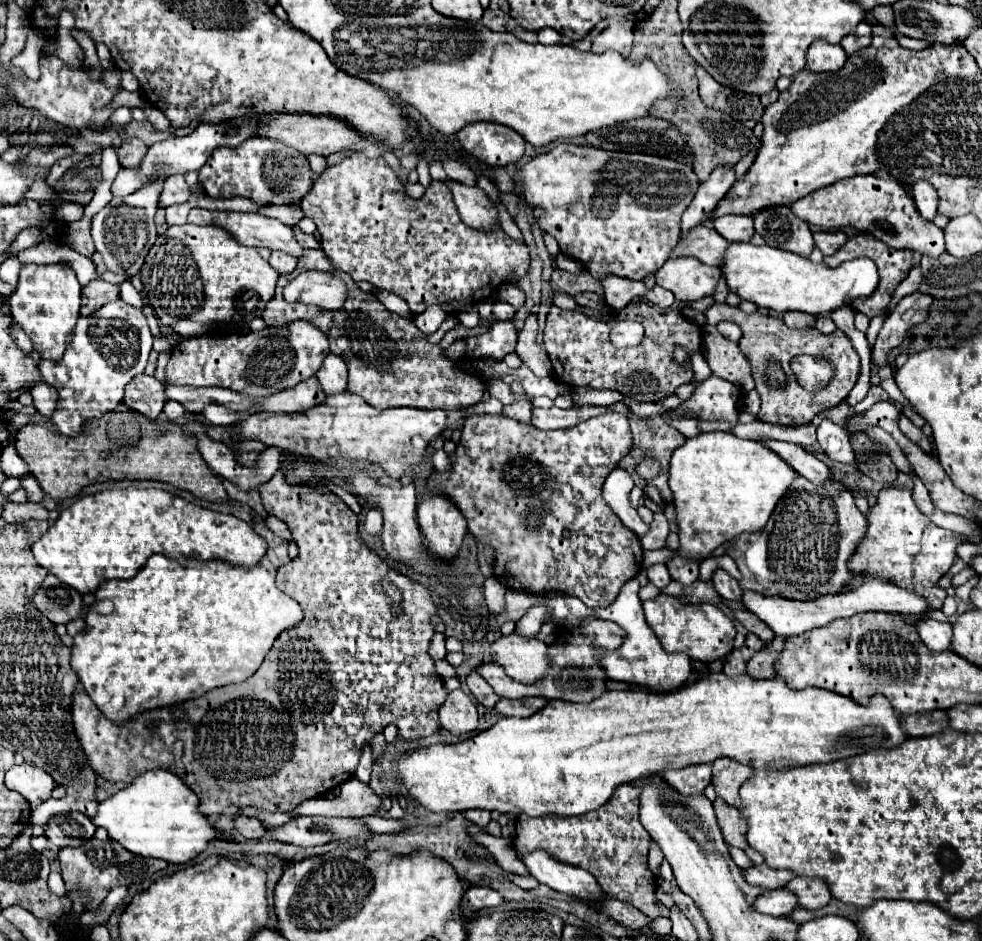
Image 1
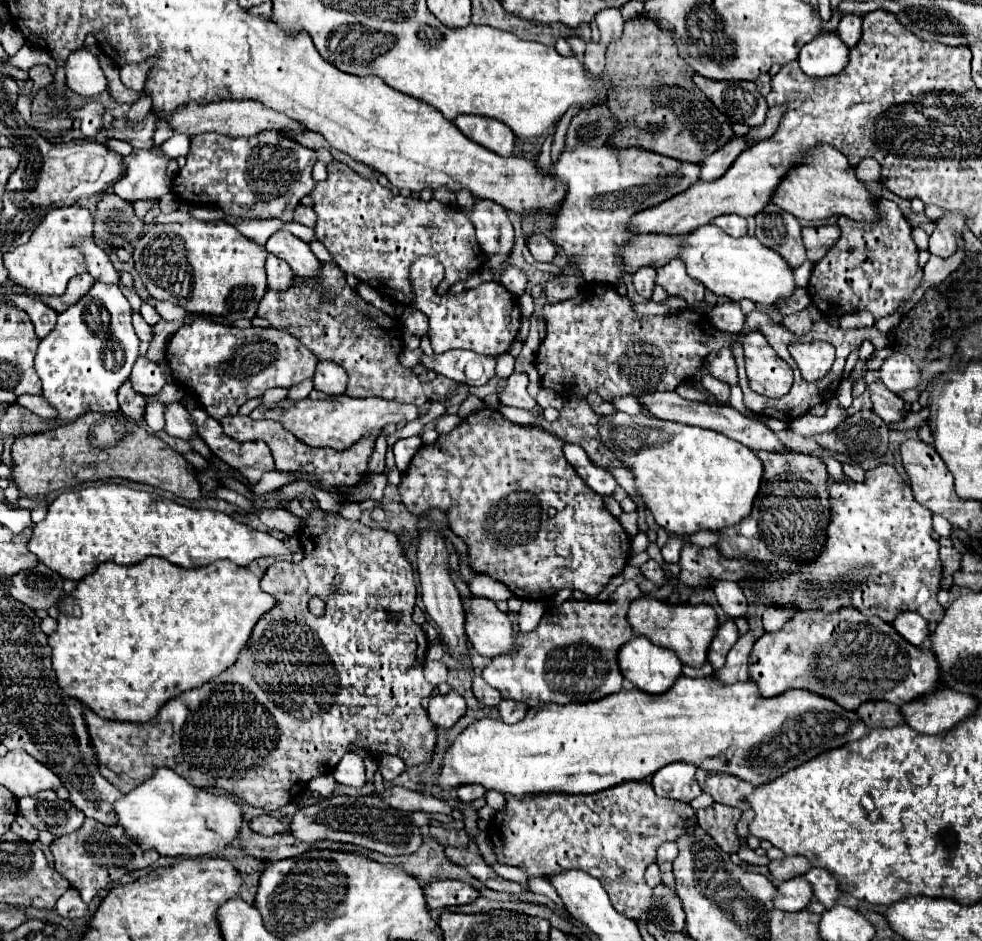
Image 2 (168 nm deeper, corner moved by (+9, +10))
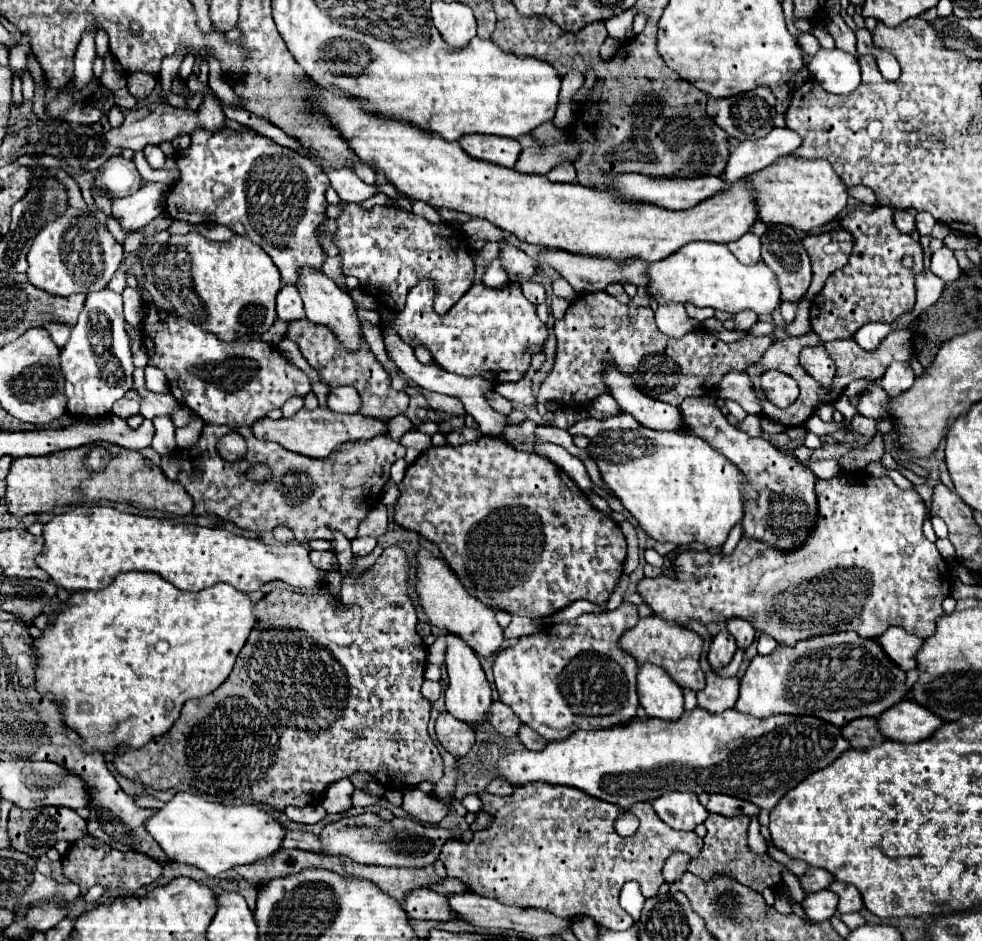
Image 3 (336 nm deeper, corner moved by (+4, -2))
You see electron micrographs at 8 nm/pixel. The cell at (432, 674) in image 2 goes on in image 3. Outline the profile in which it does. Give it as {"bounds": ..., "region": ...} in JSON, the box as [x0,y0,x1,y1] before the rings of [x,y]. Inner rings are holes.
{"bounds":[421,682,441,702],"region":[[[423,682],[423,686],[421,686],[421,694],[423,694],[423,698],[427,698],[429,702],[435,702],[437,698],[439,698],[439,694],[441,694],[441,686],[439,686],[439,682]]]}

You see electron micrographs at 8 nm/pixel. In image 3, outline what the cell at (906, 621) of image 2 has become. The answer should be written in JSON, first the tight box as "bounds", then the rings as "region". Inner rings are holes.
{"bounds":[877,628,923,672],"region":[[[889,628],[877,638],[879,646],[883,646],[883,652],[905,672],[913,670],[917,666],[915,654],[919,646],[923,644],[923,638],[917,638],[913,634],[907,634],[901,628]]]}

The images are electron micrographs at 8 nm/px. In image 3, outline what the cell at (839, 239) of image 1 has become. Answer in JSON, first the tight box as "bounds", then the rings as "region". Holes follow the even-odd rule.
{"bounds":[803,230,853,300],"region":[[[833,230],[819,236],[805,236],[803,246],[811,258],[813,282],[807,292],[807,300],[813,300],[823,290],[827,278],[847,264],[853,250],[853,238],[849,230]]]}

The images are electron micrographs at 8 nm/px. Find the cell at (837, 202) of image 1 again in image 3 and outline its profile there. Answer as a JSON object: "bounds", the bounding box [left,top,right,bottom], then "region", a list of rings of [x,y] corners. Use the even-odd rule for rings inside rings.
{"bounds":[745,154,847,232],"region":[[[791,154],[777,158],[771,166],[745,176],[753,188],[759,220],[765,224],[785,224],[795,230],[809,232],[833,220],[847,206],[847,186],[835,174],[827,160],[805,160]]]}

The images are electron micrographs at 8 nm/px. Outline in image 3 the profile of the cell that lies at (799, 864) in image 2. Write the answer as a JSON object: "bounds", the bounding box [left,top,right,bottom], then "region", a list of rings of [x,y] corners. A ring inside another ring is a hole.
{"bounds":[803,868,835,892],"region":[[[811,868],[809,874],[803,876],[803,888],[811,892],[825,890],[831,882],[835,882],[835,876],[823,868]]]}

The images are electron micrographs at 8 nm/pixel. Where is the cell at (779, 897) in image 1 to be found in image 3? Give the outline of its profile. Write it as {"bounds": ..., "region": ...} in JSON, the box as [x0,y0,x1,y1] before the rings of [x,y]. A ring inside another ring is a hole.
{"bounds":[803,890,839,922],"region":[[[823,890],[823,892],[809,894],[803,902],[803,910],[811,918],[811,922],[823,922],[837,914],[837,910],[835,910],[837,902],[839,902],[839,898],[835,898],[835,894],[831,894],[831,890]]]}

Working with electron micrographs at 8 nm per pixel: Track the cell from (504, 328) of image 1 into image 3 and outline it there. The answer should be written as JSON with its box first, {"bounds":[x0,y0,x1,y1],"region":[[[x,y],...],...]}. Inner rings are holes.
{"bounds":[395,279,549,384],"region":[[[423,279],[419,282],[407,296],[407,306],[399,314],[395,314],[395,330],[399,336],[409,344],[409,346],[425,346],[431,354],[433,360],[443,366],[443,370],[459,374],[459,376],[483,376],[485,380],[493,384],[501,382],[519,382],[527,370],[531,368],[531,358],[533,354],[543,350],[543,344],[549,336],[547,324],[543,324],[535,312],[535,306],[523,296],[521,284],[505,284],[503,288],[487,288],[485,284],[473,284],[467,294],[445,314],[439,316],[433,310],[433,298],[435,298],[435,288],[432,280]]]}

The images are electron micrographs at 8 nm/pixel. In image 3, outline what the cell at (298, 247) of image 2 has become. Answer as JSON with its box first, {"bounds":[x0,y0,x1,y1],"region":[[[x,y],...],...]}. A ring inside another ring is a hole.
{"bounds":[297,270,363,352],"region":[[[301,270],[299,282],[297,282],[297,290],[299,290],[301,298],[303,298],[307,320],[311,320],[315,324],[323,324],[329,330],[333,330],[335,338],[343,346],[347,346],[347,350],[351,350],[351,352],[359,350],[359,346],[363,342],[363,330],[361,330],[361,322],[357,318],[355,304],[353,304],[351,296],[347,292],[339,290],[335,286],[335,282],[329,280],[323,272],[313,272],[313,270]]]}

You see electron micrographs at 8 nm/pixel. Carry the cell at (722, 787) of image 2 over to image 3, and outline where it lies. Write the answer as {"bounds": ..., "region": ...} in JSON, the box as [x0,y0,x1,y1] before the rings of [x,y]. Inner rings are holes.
{"bounds":[699,794,759,816],"region":[[[701,794],[699,802],[707,808],[707,812],[721,814],[721,816],[739,816],[739,814],[755,816],[759,812],[755,804],[725,794]]]}

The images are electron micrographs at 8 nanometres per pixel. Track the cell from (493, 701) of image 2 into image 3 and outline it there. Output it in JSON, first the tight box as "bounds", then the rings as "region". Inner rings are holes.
{"bounds":[489,702,519,738],"region":[[[493,702],[491,706],[491,714],[489,714],[489,722],[491,726],[503,736],[503,738],[513,738],[519,732],[519,718],[515,716],[515,712],[511,708],[507,708],[503,702]]]}

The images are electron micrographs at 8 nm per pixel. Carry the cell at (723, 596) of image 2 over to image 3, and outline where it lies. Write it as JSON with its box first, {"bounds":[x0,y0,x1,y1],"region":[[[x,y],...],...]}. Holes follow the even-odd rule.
{"bounds":[727,618,755,650],"region":[[[733,618],[733,620],[727,622],[727,630],[735,638],[735,644],[737,644],[739,650],[747,650],[755,640],[755,630],[751,628],[751,624],[747,620]]]}

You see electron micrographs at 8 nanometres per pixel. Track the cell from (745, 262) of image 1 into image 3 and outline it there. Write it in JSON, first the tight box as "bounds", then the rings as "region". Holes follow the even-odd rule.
{"bounds":[647,242,779,314],"region":[[[691,242],[679,248],[675,254],[651,264],[651,282],[647,282],[647,294],[659,304],[685,304],[691,302],[697,308],[715,308],[737,314],[745,308],[761,314],[771,314],[779,304],[779,286],[775,274],[765,262],[745,266],[741,264],[725,244]]]}

